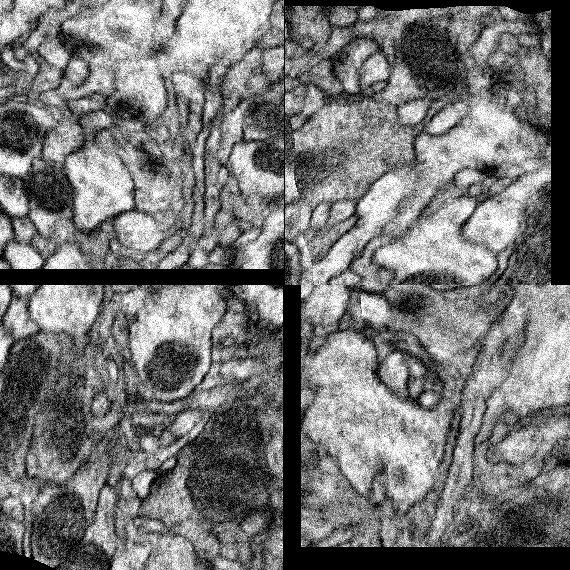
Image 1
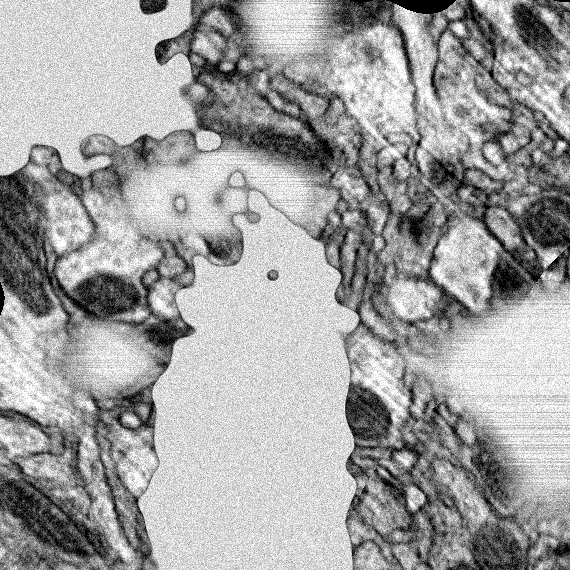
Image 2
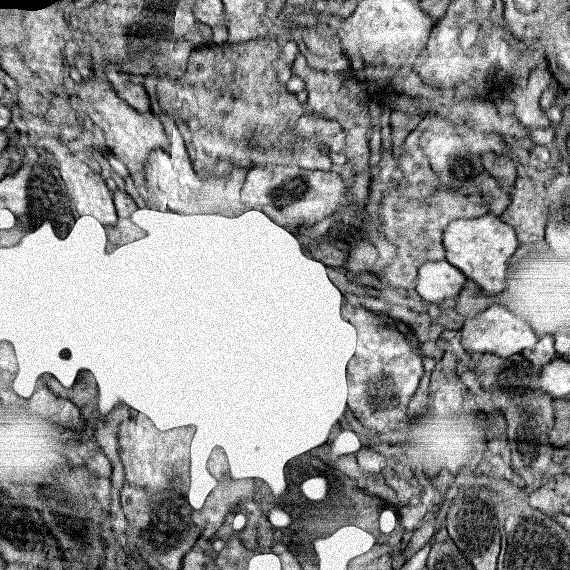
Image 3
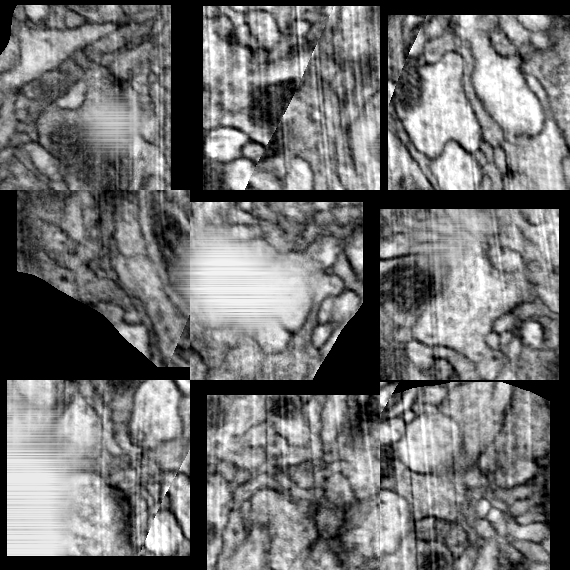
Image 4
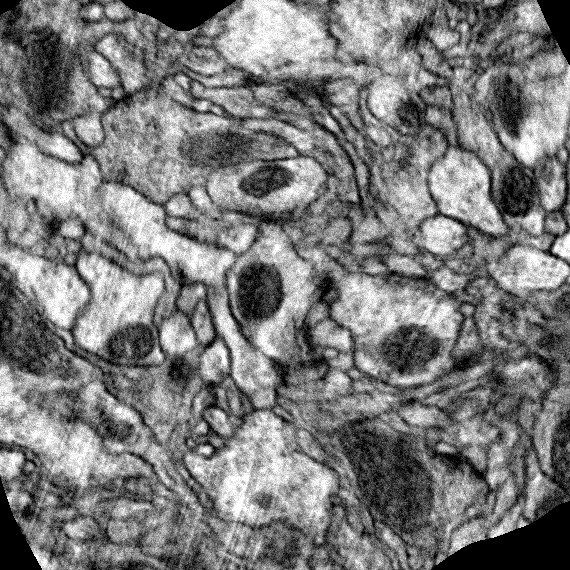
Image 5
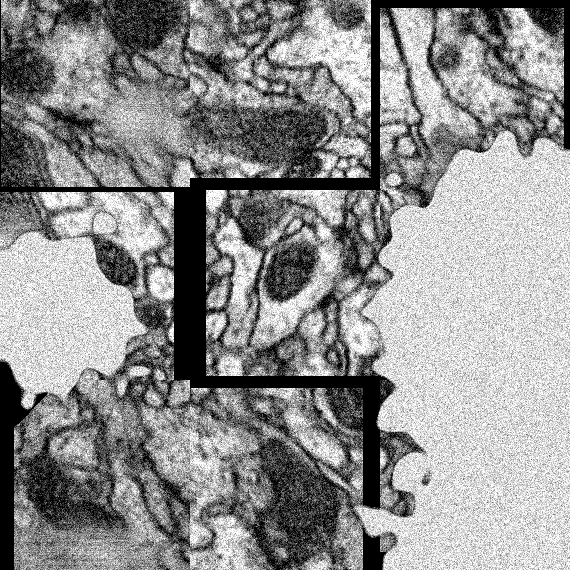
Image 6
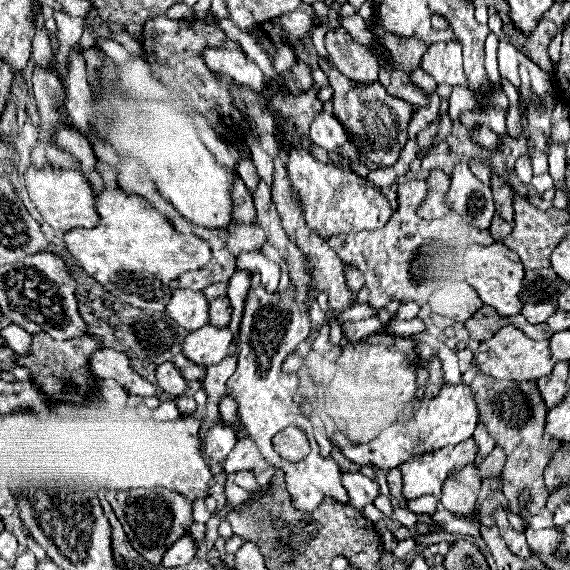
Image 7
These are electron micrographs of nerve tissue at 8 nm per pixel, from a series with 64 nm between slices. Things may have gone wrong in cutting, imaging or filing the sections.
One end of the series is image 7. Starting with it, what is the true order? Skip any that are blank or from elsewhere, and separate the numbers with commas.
7, 4, 3, 5, 1, 2, 6

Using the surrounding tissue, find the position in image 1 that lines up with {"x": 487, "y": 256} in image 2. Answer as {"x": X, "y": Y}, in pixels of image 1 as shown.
{"x": 79, "y": 171}

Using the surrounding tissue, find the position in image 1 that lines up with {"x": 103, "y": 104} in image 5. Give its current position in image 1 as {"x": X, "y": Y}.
{"x": 387, "y": 95}

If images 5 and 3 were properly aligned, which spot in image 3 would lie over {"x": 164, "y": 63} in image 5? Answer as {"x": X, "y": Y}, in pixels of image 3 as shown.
{"x": 282, "y": 26}

